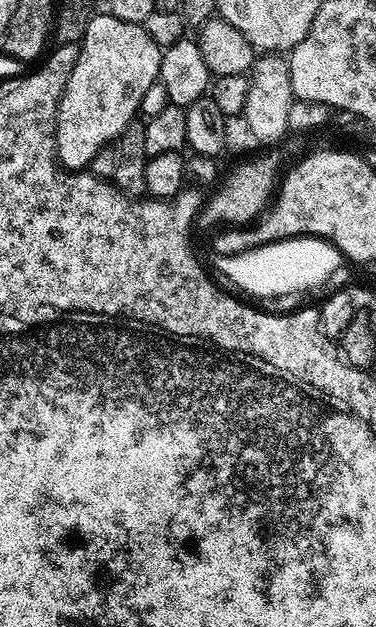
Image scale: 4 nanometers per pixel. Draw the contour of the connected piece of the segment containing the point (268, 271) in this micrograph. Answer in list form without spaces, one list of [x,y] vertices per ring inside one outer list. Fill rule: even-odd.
[[[305,236],[278,240],[239,255],[215,256],[213,262],[239,289],[259,299],[272,294],[306,293],[323,285],[343,263],[343,255],[323,237]]]

